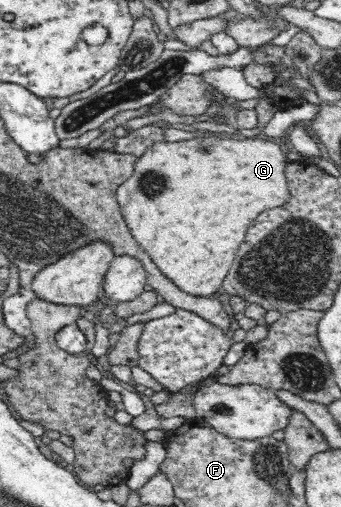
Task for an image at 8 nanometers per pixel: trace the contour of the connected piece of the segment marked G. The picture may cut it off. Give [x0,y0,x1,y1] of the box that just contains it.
[117,136,291,297]

